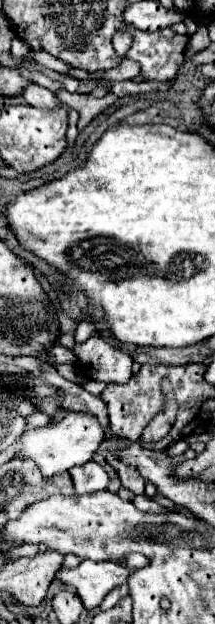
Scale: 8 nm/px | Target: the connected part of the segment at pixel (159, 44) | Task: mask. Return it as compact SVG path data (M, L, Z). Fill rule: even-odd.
M127 26L127 32L133 36L133 46L127 52L127 58L141 64L141 76L145 80L175 78L183 62L183 50L189 40L187 36L175 34L171 28L161 32L141 32Z

